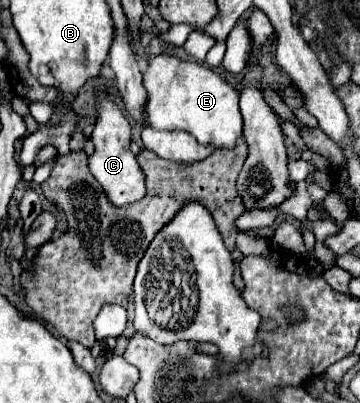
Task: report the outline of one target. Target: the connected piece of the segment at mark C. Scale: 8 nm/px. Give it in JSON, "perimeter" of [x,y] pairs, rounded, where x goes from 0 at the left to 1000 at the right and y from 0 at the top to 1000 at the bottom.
{"perimeter":[[[275,231],[269,256],[275,256],[275,295],[269,295],[264,325],[253,335],[253,350],[264,355],[264,375],[247,390],[247,419],[253,419],[258,439],[275,449],[275,459],[286,464],[297,494],[319,514],[347,514],[347,509],[364,509],[364,504],[386,499],[392,489],[403,489],[403,434],[397,434],[375,385],[358,370],[358,355],[364,355],[358,295],[325,266],[325,256],[314,251],[308,236]]]}

